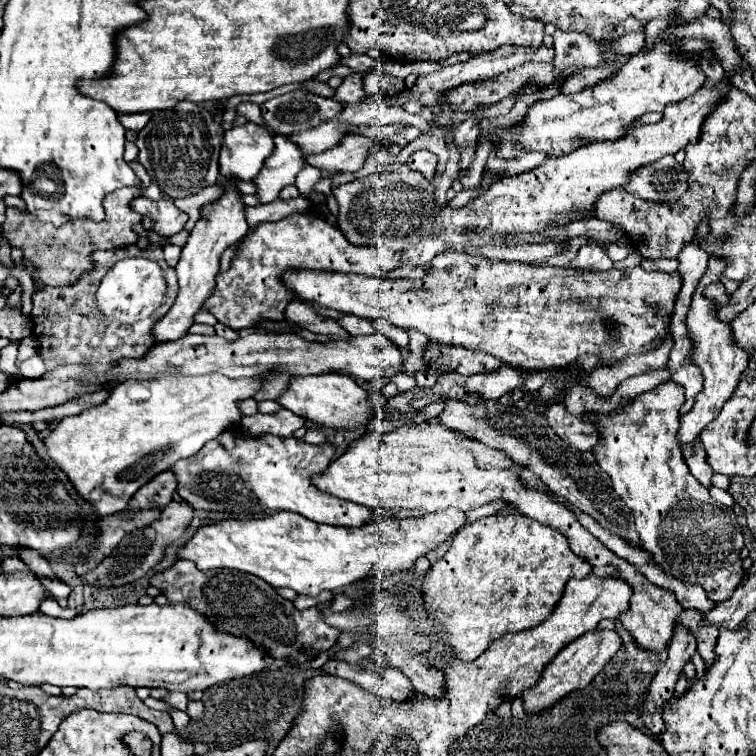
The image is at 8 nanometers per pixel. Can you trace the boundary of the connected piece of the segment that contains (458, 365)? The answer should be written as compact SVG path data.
M428 340L424 348L422 362L436 376L446 374L446 372L472 376L472 374L492 372L502 364L498 358L476 354L472 350L464 350L462 346L440 346L440 342L432 342L432 340Z

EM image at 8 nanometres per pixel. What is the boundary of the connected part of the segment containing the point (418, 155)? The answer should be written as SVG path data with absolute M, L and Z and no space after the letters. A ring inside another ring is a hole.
M420 150L420 152L414 152L414 154L408 158L406 164L408 164L412 170L418 170L420 174L424 174L424 178L432 180L434 170L436 170L436 162L438 162L436 154L432 154L432 152L428 152L428 150Z

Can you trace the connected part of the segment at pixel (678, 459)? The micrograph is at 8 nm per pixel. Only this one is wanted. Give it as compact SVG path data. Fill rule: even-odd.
M670 382L660 384L658 388L638 394L632 404L628 404L620 414L604 416L596 414L596 424L600 426L600 442L594 448L596 462L600 468L612 478L616 494L628 504L628 508L634 514L636 530L640 534L640 540L644 548L652 554L654 562L660 564L660 568L690 584L700 584L708 598L718 602L724 602L728 596L732 596L732 590L742 582L744 568L742 560L738 556L738 550L744 548L744 536L736 522L736 516L732 508L712 502L712 496L708 490L690 474L680 444L676 442L676 430L680 428L680 406L684 404L684 388Z

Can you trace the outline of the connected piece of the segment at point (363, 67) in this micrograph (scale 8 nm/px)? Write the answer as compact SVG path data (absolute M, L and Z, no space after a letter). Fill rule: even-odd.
M352 54L350 58L340 58L340 64L348 66L354 72L360 72L360 74L362 72L372 72L378 66L368 54Z

